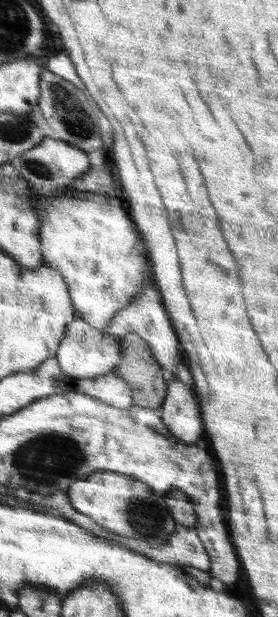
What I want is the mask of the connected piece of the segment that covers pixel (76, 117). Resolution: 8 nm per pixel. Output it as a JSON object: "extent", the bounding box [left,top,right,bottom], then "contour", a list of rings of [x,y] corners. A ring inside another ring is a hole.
{"extent":[37,68,103,152],"contour":[[[46,68],[40,71],[40,96],[37,105],[43,112],[44,120],[50,127],[50,137],[59,139],[78,150],[92,152],[103,147],[100,133],[100,125],[96,114],[97,104],[92,100],[86,91],[78,90],[68,80],[50,72]]]}

